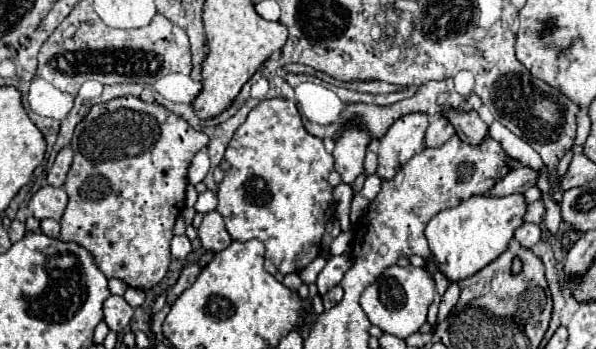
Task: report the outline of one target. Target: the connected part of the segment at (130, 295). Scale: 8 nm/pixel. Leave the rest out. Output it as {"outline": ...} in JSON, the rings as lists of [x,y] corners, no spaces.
{"outline":[[[132,287],[127,288],[123,297],[133,308],[140,306],[145,300],[144,291]]]}

